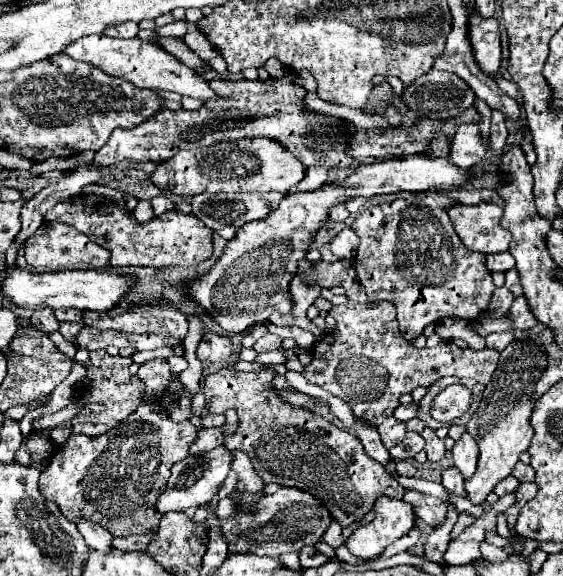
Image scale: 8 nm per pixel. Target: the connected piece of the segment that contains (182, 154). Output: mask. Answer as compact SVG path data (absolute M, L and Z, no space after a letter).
M243 137L215 143L197 151L179 151L173 159L159 163L151 181L165 193L193 197L199 193L239 193L239 191L279 191L289 193L305 177L305 167L279 141L269 137Z

